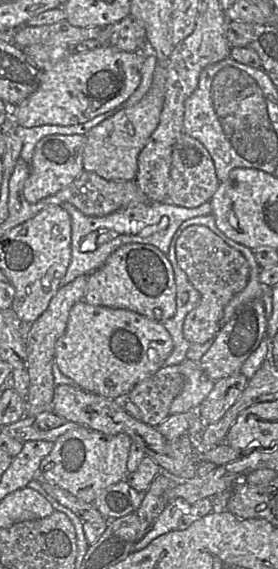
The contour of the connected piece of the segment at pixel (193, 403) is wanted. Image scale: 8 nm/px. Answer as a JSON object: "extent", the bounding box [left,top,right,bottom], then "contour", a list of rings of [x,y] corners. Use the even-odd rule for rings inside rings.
{"extent":[170,359,215,414],"contour":[[[184,359],[180,363],[185,384],[170,406],[170,414],[195,411],[213,389],[215,382],[203,372],[199,361]]]}

